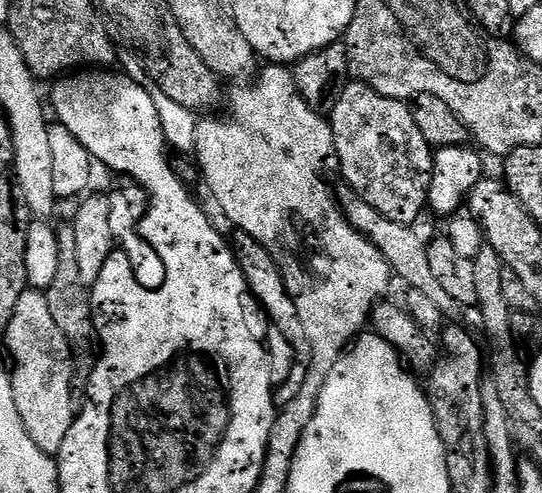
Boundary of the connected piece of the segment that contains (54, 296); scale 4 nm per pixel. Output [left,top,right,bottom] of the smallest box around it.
[44,224,96,392]

